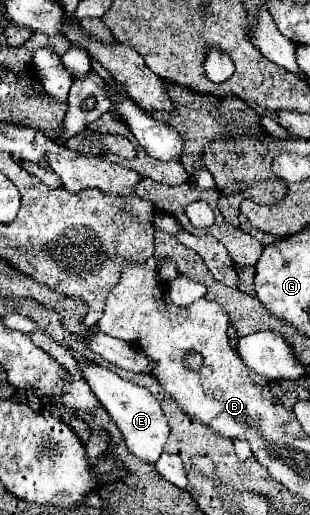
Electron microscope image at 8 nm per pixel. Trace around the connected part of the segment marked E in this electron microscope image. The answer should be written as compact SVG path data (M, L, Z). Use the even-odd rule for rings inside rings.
M79 361L79 365L83 369L85 381L89 383L93 393L101 401L101 405L107 409L107 413L111 415L111 419L115 421L115 425L123 433L127 449L135 457L139 457L141 461L147 461L147 463L155 465L155 461L163 453L163 445L165 445L165 441L169 437L169 425L165 421L165 415L163 415L157 399L145 387L135 385L131 381L125 381L119 375L115 375L113 371L101 367L101 365L83 363L83 361Z

